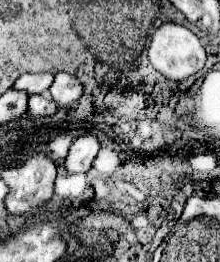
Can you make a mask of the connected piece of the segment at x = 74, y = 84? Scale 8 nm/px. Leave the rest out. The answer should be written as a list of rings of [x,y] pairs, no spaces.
[[[59,72],[59,74],[55,74],[55,80],[53,80],[49,92],[51,92],[53,102],[63,108],[63,106],[73,104],[77,98],[81,98],[83,86],[81,86],[81,82],[75,76]]]

